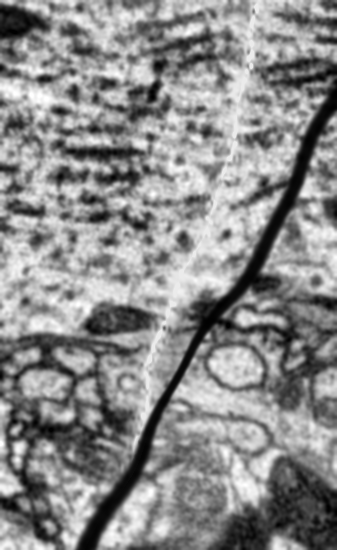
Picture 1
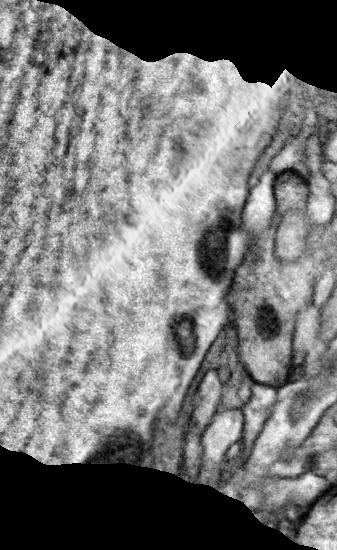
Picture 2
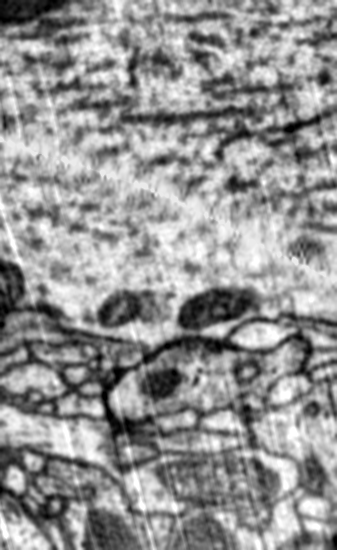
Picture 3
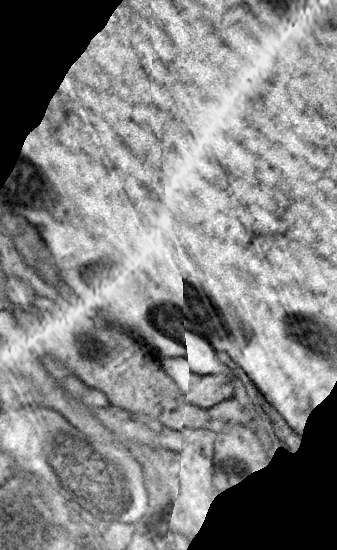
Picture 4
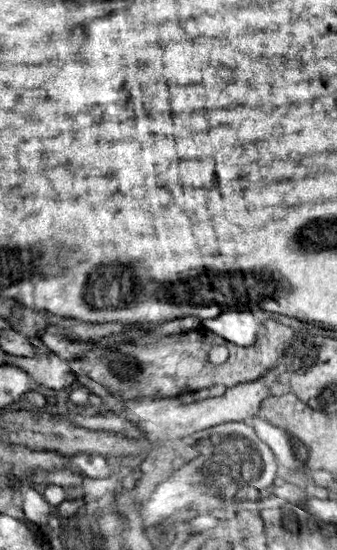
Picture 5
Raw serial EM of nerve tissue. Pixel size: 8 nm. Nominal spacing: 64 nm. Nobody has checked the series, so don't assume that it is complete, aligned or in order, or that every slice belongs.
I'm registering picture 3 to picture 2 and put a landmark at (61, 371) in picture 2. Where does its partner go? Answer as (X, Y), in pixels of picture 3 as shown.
(47, 202)

